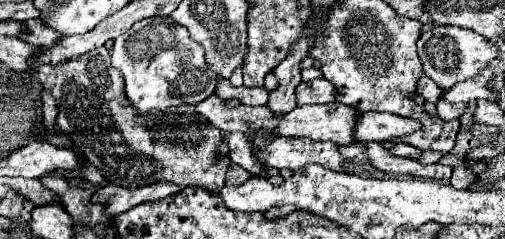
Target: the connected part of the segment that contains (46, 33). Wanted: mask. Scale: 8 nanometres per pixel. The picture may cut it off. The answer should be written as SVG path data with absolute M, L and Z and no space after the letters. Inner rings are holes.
M37 18L37 20L23 22L23 30L17 38L21 38L23 42L31 42L33 46L51 46L61 38L61 34L51 30L49 26L43 26L41 20Z

